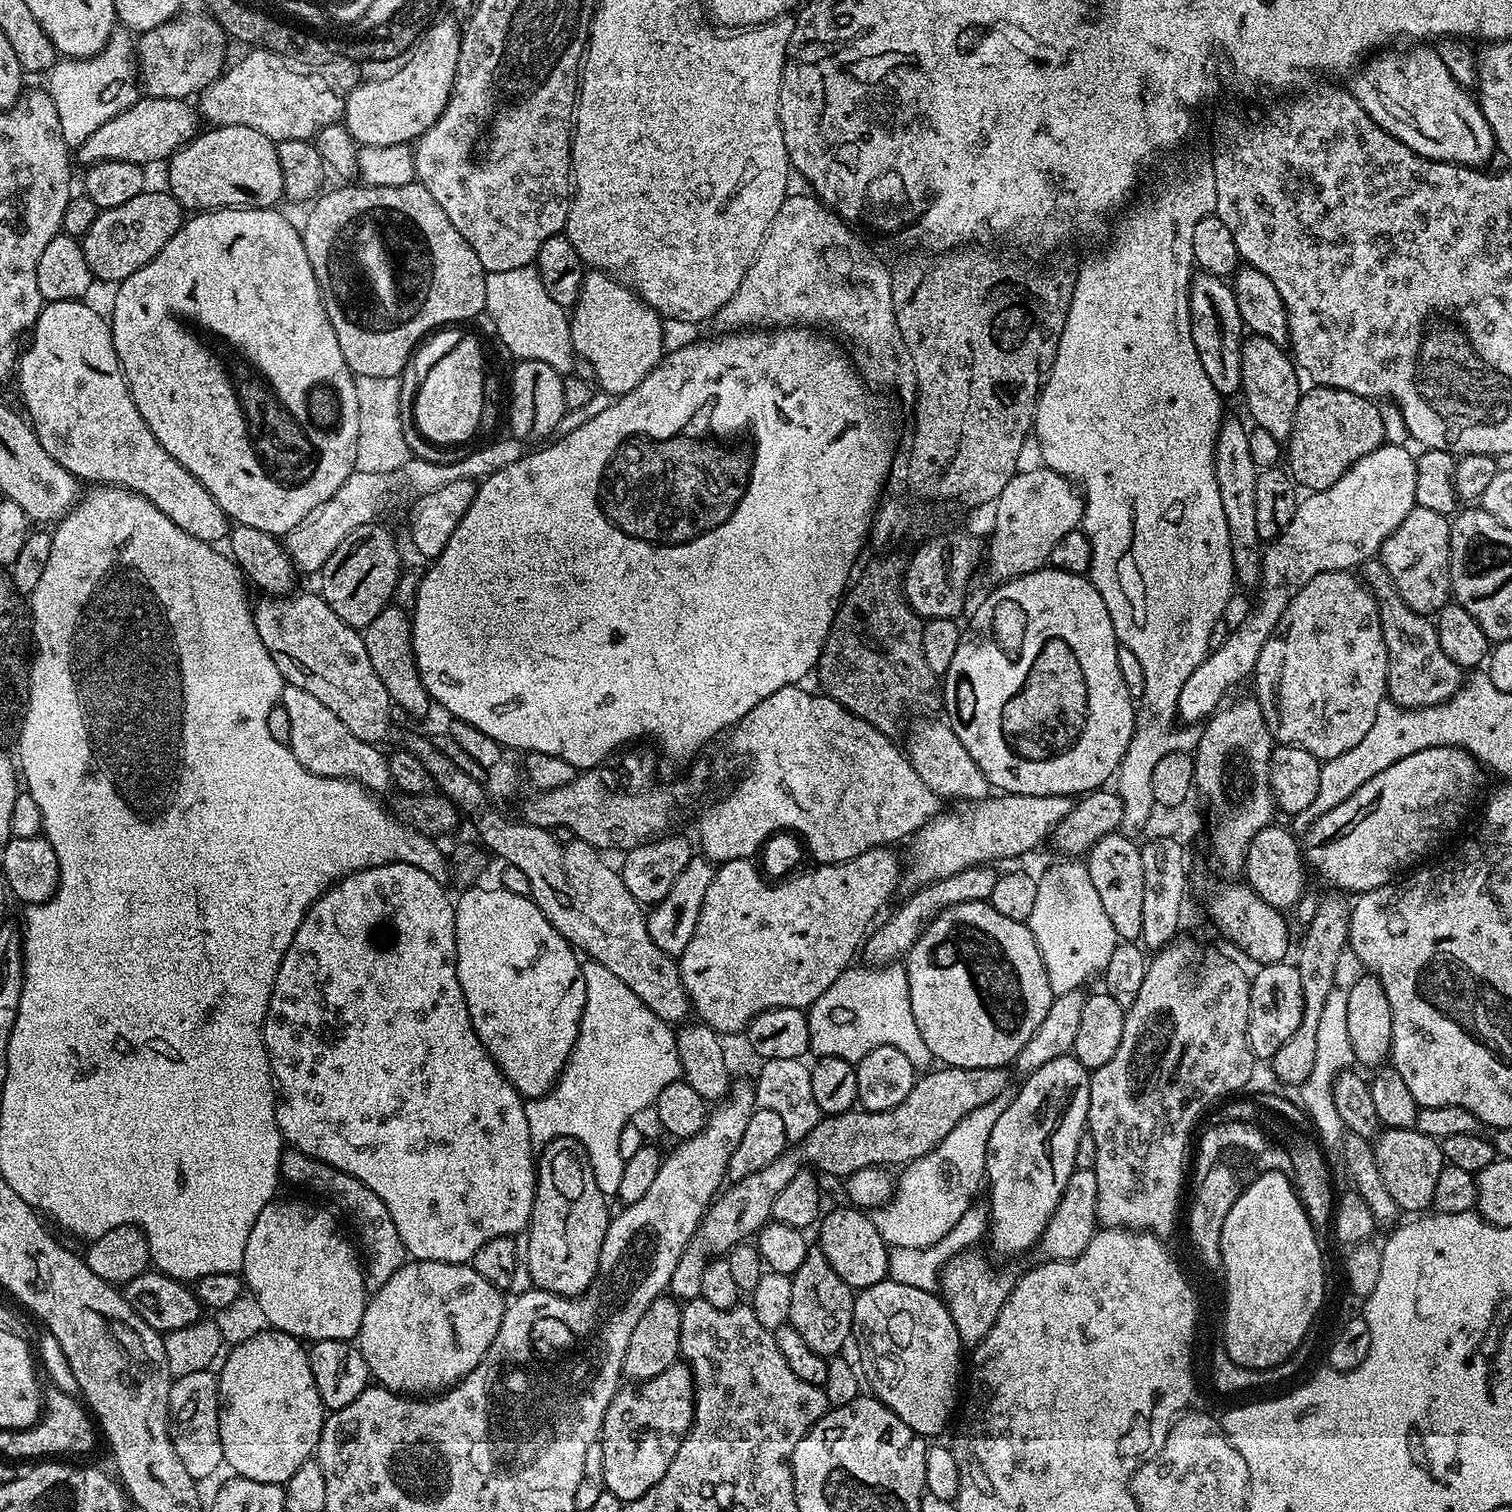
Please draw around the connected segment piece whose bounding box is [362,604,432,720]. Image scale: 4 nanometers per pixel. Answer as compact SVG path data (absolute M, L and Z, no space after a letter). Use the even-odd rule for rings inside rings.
M391 604L385 607L373 622L362 630L363 646L366 647L366 654L369 655L375 674L381 679L382 686L386 687L389 701L402 706L414 720L420 720L429 712L430 706L432 707L432 699L425 690L413 658L411 617L405 609L403 611L397 606Z

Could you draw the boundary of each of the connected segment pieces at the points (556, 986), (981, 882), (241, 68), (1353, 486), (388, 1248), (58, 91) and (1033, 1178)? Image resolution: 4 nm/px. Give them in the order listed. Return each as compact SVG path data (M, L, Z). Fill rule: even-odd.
M493 886L493 888L480 887L467 888L461 891L454 900L456 909L456 969L458 970L458 982L462 986L466 998L466 1006L470 1010L470 1022L474 1026L482 1046L486 1046L486 1050L494 1058L500 1072L516 1087L521 1097L545 1096L551 1090L552 1085L556 1083L561 1070L566 1066L568 1055L572 1053L572 1047L578 1038L582 1010L586 1006L584 964L568 940L547 921L546 915L538 908L531 896L510 894L510 890L499 886Z
M977 866L975 868L963 868L958 874L950 874L950 878L936 880L933 884L926 884L915 893L912 904L916 907L916 912L921 916L921 920L912 920L912 908L904 904L880 929L877 927L865 939L862 945L862 960L868 966L883 966L889 962L899 961L907 957L908 951L918 942L918 938L924 932L925 922L933 918L943 910L962 902L985 902L991 901L994 894L994 882L998 872L992 866ZM876 932L876 933L875 933Z
M265 48L245 52L248 53L232 69L221 71L199 93L198 112L209 120L209 125L250 126L250 130L258 130L258 134L266 134L266 138L274 142L312 140L311 134L298 134L298 128L306 126L308 120L312 120L312 129L337 123L344 114L345 98L362 80L356 69L359 67L352 62L329 62L321 68L301 70L295 63L285 62L278 53Z
M1383 443L1378 450L1366 454L1366 458L1358 458L1330 486L1321 492L1308 492L1297 503L1294 518L1290 518L1290 526L1281 536L1271 541L1262 552L1262 574L1258 585L1260 597L1256 600L1256 609L1241 622L1240 628L1233 627L1229 631L1226 642L1222 646L1211 649L1207 658L1186 678L1186 686L1182 686L1178 716L1185 725L1196 726L1207 721L1225 703L1224 695L1235 684L1240 684L1244 679L1251 677L1256 671L1256 663L1262 654L1262 646L1274 634L1286 606L1310 582L1310 578L1318 578L1323 572L1346 572L1359 569L1361 564L1373 559L1379 553L1380 547L1402 526L1406 514L1410 514L1412 508L1417 507L1416 502L1416 456L1407 452L1404 444Z
M288 1150L280 1158L280 1175L287 1183L289 1180L290 1183L321 1196L316 1197L321 1201L329 1200L324 1202L352 1223L352 1228L356 1231L354 1240L362 1253L365 1293L371 1294L386 1286L386 1282L390 1282L390 1278L394 1278L396 1271L409 1259L408 1251L402 1246L402 1238L398 1238L398 1226L394 1226L394 1218L390 1218L386 1204L378 1198L378 1194L374 1194L374 1190L362 1186L362 1182L350 1174L307 1156L304 1152Z
M123 35L109 36L104 49L95 56L89 56L86 60L57 59L56 65L49 68L46 73L46 79L48 79L46 90L54 102L54 110L58 110L58 122L62 125L62 138L69 146L79 146L82 142L86 142L86 138L94 134L94 130L98 130L102 122L110 122L110 118L122 114L122 110L129 108L138 99L138 60L134 55L134 40L131 35Z
M1075 1055L1054 1058L1054 1062L1046 1062L1046 1066L1034 1070L1026 1077L1020 1093L1008 1100L1006 1110L1002 1110L1002 1118L994 1122L994 1130L990 1130L990 1142L986 1146L984 1175L991 1212L990 1239L992 1238L992 1248L998 1255L1020 1256L1039 1245L1042 1234L1077 1169L1074 1154L1078 1154L1078 1142L1086 1134L1088 1127L1091 1081L1089 1069L1084 1068Z

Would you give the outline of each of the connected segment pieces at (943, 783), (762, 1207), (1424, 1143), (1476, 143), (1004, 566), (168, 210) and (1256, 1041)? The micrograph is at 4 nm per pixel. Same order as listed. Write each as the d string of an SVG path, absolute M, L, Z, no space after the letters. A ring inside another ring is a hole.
M920 720L916 725L909 727L906 732L908 736L908 748L906 755L909 762L918 770L922 782L930 786L937 796L945 801L967 802L969 800L984 800L990 795L990 785L987 778L978 770L978 762L966 754L966 746L958 742L951 723L940 720Z
M784 1151L781 1156L774 1158L774 1162L770 1162L770 1166L762 1166L762 1170L756 1170L749 1177L729 1183L708 1205L682 1258L678 1258L678 1266L674 1266L674 1274L670 1274L667 1291L677 1301L701 1299L702 1276L708 1264L723 1257L734 1245L743 1244L749 1238L755 1237L756 1233L772 1220L774 1198L790 1183L794 1174L802 1171L800 1156L792 1151Z
M1384 1128L1374 1147L1382 1182L1386 1184L1399 1211L1404 1214L1423 1213L1432 1203L1434 1186L1446 1163L1443 1147L1415 1128Z
M1414 46L1406 52L1384 52L1371 57L1354 75L1350 85L1353 97L1359 102L1370 118L1382 126L1387 133L1398 138L1404 145L1409 146L1419 156L1428 157L1434 161L1446 161L1447 164L1464 164L1468 168L1480 168L1492 152L1497 151L1496 135L1492 132L1490 122L1482 114L1479 103L1473 93L1463 88L1452 77L1442 58L1430 46Z
M1043 466L1026 468L1006 482L1006 490L994 502L996 521L992 524L992 537L986 540L986 568L988 564L988 572L996 582L1045 567L1052 559L1054 546L1066 534L1077 531L1084 518L1084 498L1077 485Z
M146 190L138 194L138 198L130 198L130 202L122 202L122 206L114 206L100 211L94 218L94 226L82 237L86 262L90 266L93 277L97 281L113 280L119 282L130 278L142 266L149 264L160 253L162 246L174 238L174 234L186 219L183 204L172 196L171 192Z
M1281 962L1266 964L1255 969L1251 977L1250 990L1250 1022L1248 1023L1248 1041L1253 1057L1257 1061L1271 1061L1274 1054L1288 1041L1290 1034L1298 1030L1304 1013L1302 998L1302 978L1298 974L1295 963Z

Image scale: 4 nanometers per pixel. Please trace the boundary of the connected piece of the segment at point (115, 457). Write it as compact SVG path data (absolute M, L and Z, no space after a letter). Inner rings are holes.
M54 300L45 303L40 310L40 317L31 329L32 341L28 349L18 356L18 367L14 372L14 380L20 383L20 396L24 399L23 411L36 432L38 442L42 442L42 450L58 462L70 474L74 474L81 482L91 482L96 486L125 488L131 492L142 494L178 530L186 530L190 538L198 538L213 546L219 545L230 531L230 521L222 506L214 502L214 494L194 478L154 438L150 426L138 414L138 406L134 406L134 398L128 389L124 371L120 365L118 354L112 345L112 326L100 312L95 312L90 305L79 300Z

